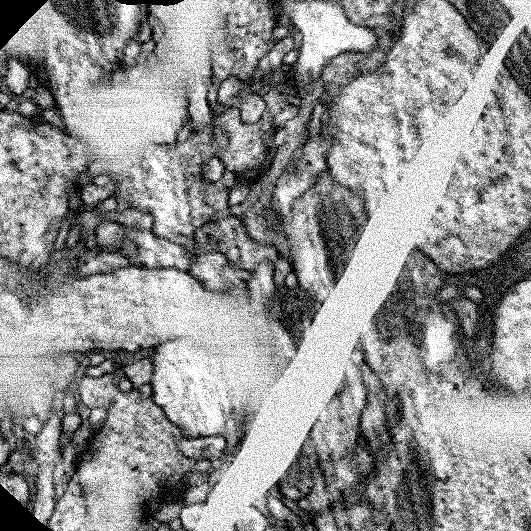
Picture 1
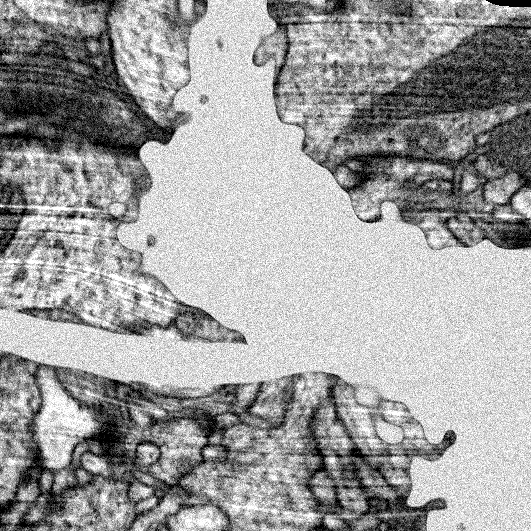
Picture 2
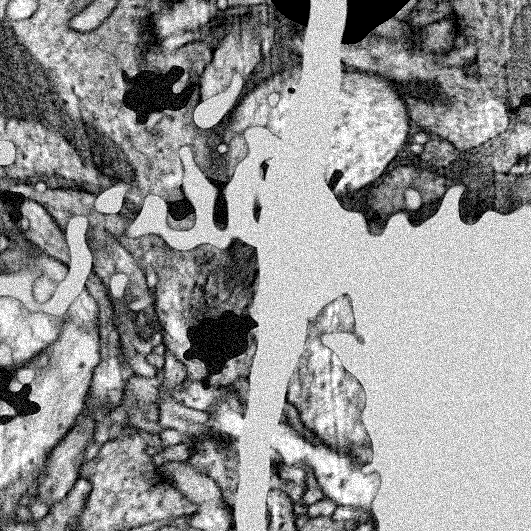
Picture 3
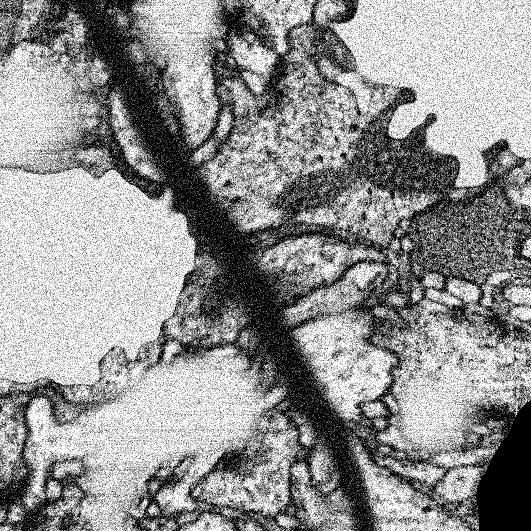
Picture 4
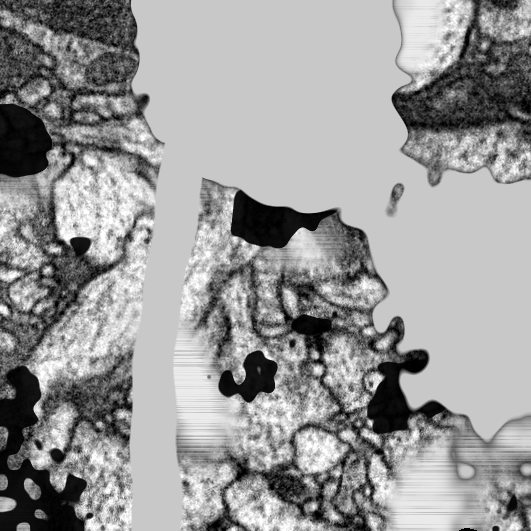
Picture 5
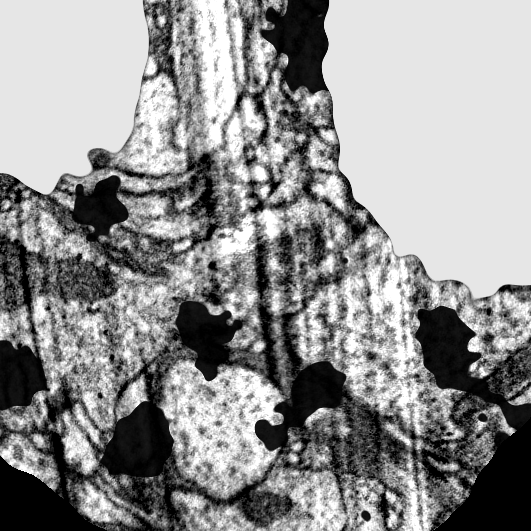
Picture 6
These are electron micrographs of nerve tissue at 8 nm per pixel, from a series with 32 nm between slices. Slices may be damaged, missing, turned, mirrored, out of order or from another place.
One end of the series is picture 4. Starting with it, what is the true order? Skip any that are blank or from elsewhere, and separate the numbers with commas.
4, 3, 6, 1, 2, 5

